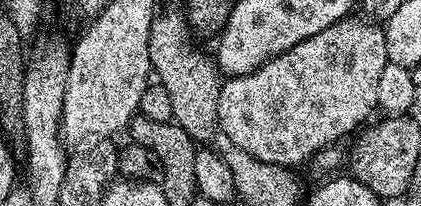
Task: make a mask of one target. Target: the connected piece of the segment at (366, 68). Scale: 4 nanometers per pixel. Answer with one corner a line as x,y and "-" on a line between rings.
365,18
353,19
327,26
327,30
291,46
291,50
271,58
254,72
228,77
219,90
219,126
223,134
227,134
235,146
263,162
298,166
321,149
341,142
348,132
356,133
377,108
379,78
389,59
384,27

